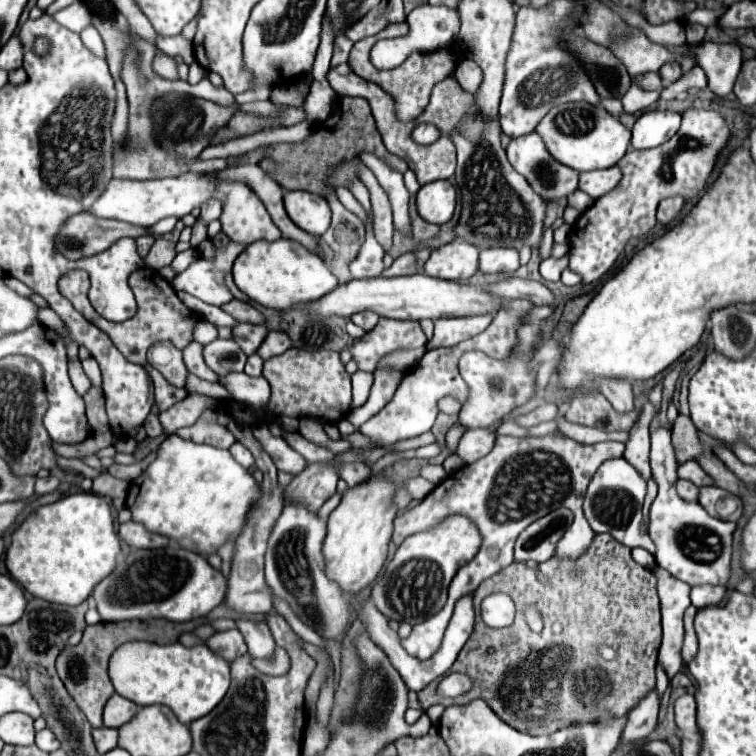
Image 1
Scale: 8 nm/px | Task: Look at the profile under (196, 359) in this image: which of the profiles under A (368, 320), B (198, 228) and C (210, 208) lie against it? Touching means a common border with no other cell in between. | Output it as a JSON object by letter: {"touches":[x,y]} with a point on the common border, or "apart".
{"A":"apart","B":"apart","C":"apart"}

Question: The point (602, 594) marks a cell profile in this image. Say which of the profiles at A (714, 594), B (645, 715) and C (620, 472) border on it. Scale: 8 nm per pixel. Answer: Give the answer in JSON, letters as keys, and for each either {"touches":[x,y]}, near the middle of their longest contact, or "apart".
{"A":"apart","B":{"touches":[641,699]},"C":{"touches":[613,538]}}

